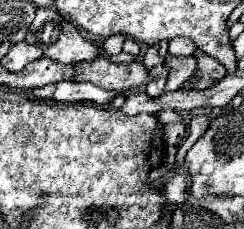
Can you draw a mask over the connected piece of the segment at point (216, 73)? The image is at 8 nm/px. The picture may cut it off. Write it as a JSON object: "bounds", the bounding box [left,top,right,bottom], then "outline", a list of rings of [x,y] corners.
{"bounds":[195,51,227,89],"outline":[[[195,51],[195,57],[197,57],[197,83],[195,83],[195,89],[207,89],[211,87],[217,79],[223,79],[227,75],[225,67],[221,67],[221,63],[217,63],[217,59],[201,53],[201,51]]]}

